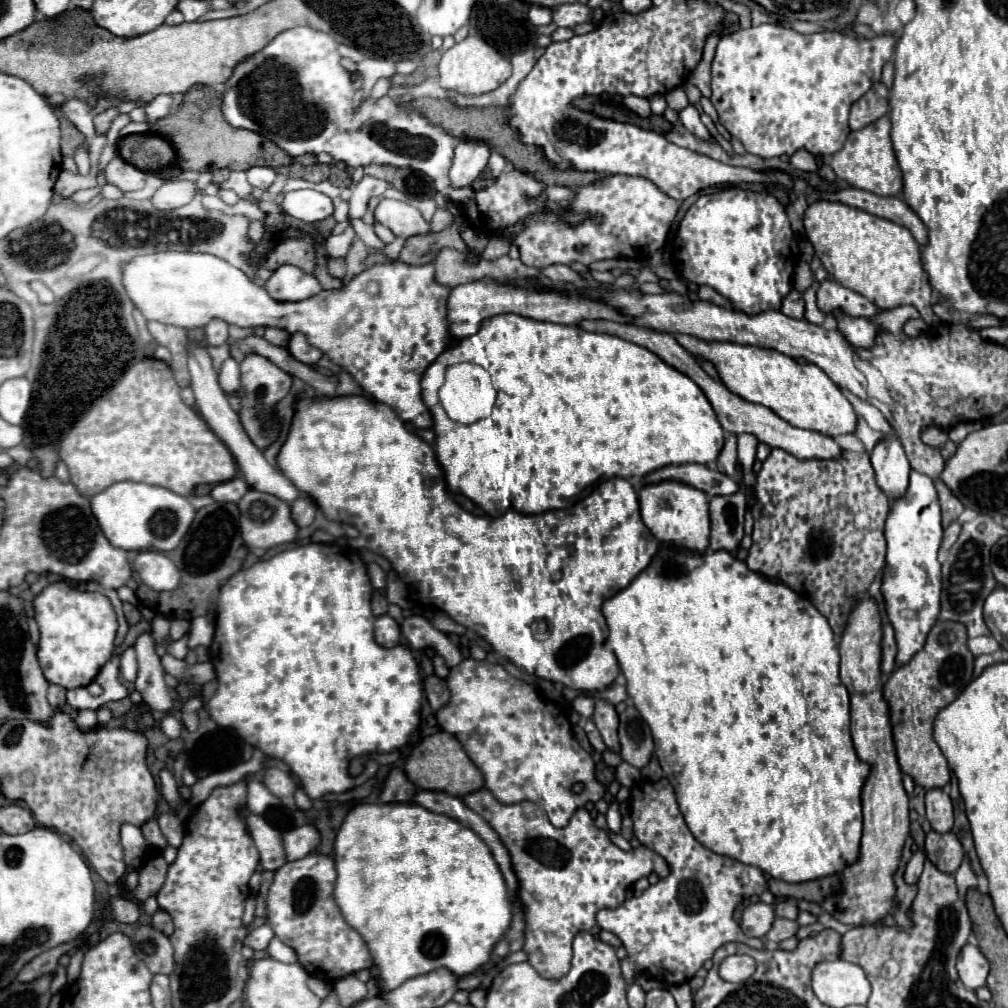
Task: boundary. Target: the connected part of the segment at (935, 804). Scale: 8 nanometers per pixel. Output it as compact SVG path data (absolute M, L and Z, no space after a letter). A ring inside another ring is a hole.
M932 788L926 792L926 818L934 832L944 834L952 830L952 824L954 824L952 802L950 802L950 796L940 788Z

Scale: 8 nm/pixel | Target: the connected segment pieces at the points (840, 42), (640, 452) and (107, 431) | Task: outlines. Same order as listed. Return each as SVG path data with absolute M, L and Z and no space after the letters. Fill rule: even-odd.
M760 24L760 26L752 26L748 30L738 30L734 34L728 34L728 36L722 36L720 42L718 42L718 48L716 48L716 58L712 62L712 104L716 106L718 110L718 116L720 116L720 124L732 134L736 136L744 148L756 156L762 156L762 158L774 158L774 156L782 156L782 154L794 154L796 150L808 150L810 154L818 156L830 156L834 152L838 152L844 142L846 142L846 136L850 134L850 126L848 126L848 112L850 112L850 106L860 98L864 96L870 86L874 84L874 76L876 76L876 82L880 80L880 72L882 72L882 66L890 60L892 56L892 50L894 50L894 36L892 34L880 34L880 36L874 36L872 40L870 38L860 38L860 36L850 36L850 34L842 34L842 32L818 32L818 34L798 34L796 30L792 28L784 28L784 26L778 26L778 24Z
M500 314L500 316L492 316L488 320L484 320L480 324L480 330L468 338L458 340L456 344L450 344L424 372L422 378L422 396L424 402L428 406L428 410L432 412L432 430L436 434L436 460L446 476L446 486L450 492L460 492L464 496L468 496L472 502L476 502L478 506L482 506L490 516L502 516L506 510L514 508L518 512L524 514L540 514L540 512L548 512L548 510L560 510L560 508L568 508L574 506L576 502L580 502L584 496L590 494L590 490L604 478L612 478L612 476L622 476L622 478L632 478L632 476L646 476L658 468L670 466L670 464L686 464L686 462L696 462L696 464L708 464L714 466L722 446L724 446L724 430L710 406L710 402L706 400L704 392L682 372L678 372L676 368L670 368L664 360L660 360L658 356L654 356L650 350L638 346L638 344L630 344L618 336L610 336L610 334L594 334L594 332L584 332L578 326L564 326L564 324L552 324L552 322L538 322L538 320L530 320L530 318L522 318L516 314ZM458 362L470 362L470 364L478 364L484 370L490 372L492 376L492 384L498 390L498 398L494 404L494 410L488 418L482 418L478 422L472 424L460 424L454 422L446 416L444 408L438 402L438 390L444 384L444 372L448 366L458 364Z
M152 358L132 364L120 382L72 426L60 444L60 460L68 466L70 482L82 496L94 496L122 480L154 484L190 496L198 484L220 484L236 476L230 450L196 410L182 402L172 370L162 360Z

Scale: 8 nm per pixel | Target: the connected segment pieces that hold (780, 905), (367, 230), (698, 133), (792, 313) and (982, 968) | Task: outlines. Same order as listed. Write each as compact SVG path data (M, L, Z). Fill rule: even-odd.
M788 898L788 900L778 900L778 902L774 904L774 910L776 910L776 916L778 916L778 918L796 920L796 916L798 916L798 906L796 906L796 902L794 902L792 898Z
M350 218L352 220L352 228L356 230L356 236L358 238L362 238L364 242L370 242L372 246L378 246L378 248L382 248L384 244L374 236L374 232L372 232L372 228L368 226L368 224L364 224L360 218Z
M686 106L686 108L682 108L680 112L678 112L678 116L680 116L680 122L682 122L682 126L690 132L690 134L694 134L696 138L700 138L700 140L710 140L712 136L710 136L710 132L706 130L706 126L702 124L702 120L700 120L700 114L698 114L698 110L696 110L696 106Z
M790 290L786 294L786 300L782 300L782 314L790 316L790 318L802 318L804 316L804 300L802 294L798 290Z
M966 944L966 948L962 948L962 952L958 956L956 970L958 970L958 976L966 988L976 990L980 986L986 986L988 960L984 958L984 954L980 952L978 946Z

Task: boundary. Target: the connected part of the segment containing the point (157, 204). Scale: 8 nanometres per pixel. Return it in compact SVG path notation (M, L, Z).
M168 180L152 196L152 204L158 210L174 210L174 208L180 208L180 206L186 206L188 202L192 202L192 198L196 194L198 194L196 182L192 182L192 180Z

